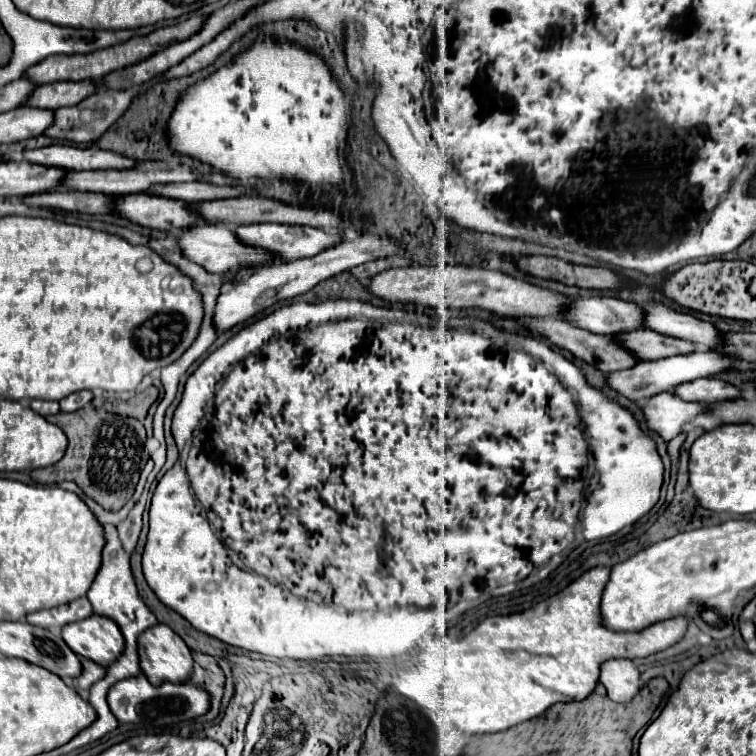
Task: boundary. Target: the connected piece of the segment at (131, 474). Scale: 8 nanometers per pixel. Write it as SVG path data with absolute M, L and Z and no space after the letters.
M92 405L82 407L76 413L58 413L46 417L50 423L60 425L68 437L66 455L60 463L40 469L40 483L58 483L74 481L88 497L108 511L118 511L132 497L134 487L140 477L140 467L148 461L148 451L144 449L146 431L144 425L136 419L112 415L104 409L94 409Z

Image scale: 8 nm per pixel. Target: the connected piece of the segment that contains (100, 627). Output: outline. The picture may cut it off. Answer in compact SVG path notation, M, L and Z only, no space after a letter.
M90 615L84 621L64 625L62 639L76 655L82 655L102 667L114 663L124 649L124 637L118 625L100 615Z

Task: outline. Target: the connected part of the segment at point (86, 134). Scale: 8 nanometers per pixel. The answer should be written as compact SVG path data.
M100 89L98 93L92 93L92 97L86 97L84 101L80 101L78 105L56 109L54 123L44 131L44 135L52 137L52 139L72 141L72 143L92 143L128 109L128 105L136 93L138 93L136 89L128 89L128 91Z

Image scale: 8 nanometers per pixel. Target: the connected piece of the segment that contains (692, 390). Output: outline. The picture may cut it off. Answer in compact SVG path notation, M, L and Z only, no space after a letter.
M700 377L700 381L688 381L674 391L682 401L700 401L700 403L720 403L726 399L738 397L738 389L722 379Z

